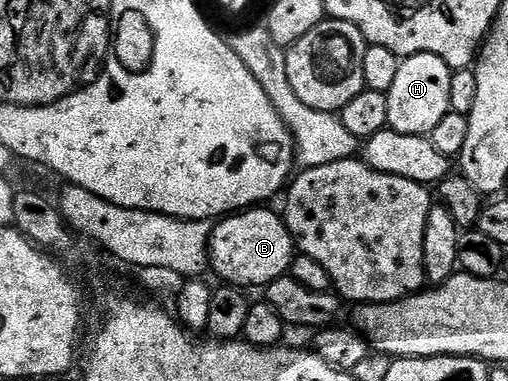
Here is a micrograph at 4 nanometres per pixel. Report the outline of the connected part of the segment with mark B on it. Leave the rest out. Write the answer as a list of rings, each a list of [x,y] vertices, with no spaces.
[[[254,206],[244,212],[218,219],[213,224],[213,233],[209,239],[209,266],[212,275],[217,275],[218,281],[242,290],[249,288],[264,289],[265,285],[275,282],[275,278],[286,275],[293,265],[295,245],[287,230],[284,219],[272,212],[269,206]]]

